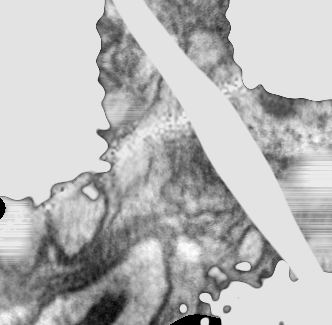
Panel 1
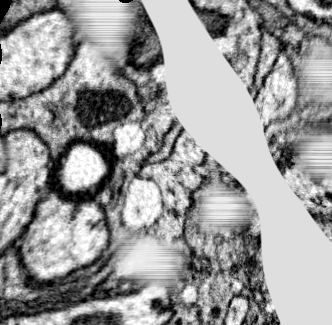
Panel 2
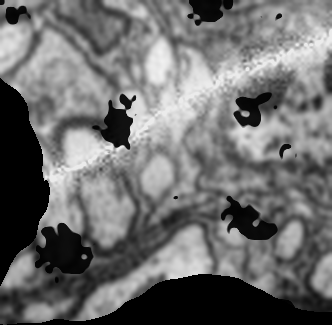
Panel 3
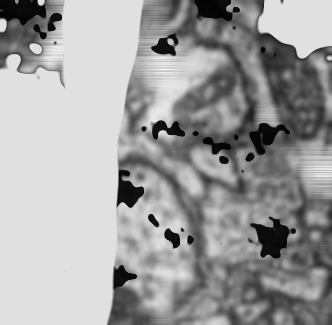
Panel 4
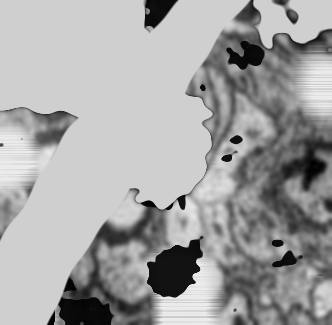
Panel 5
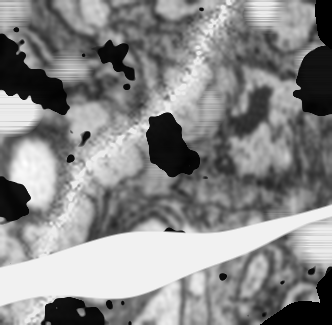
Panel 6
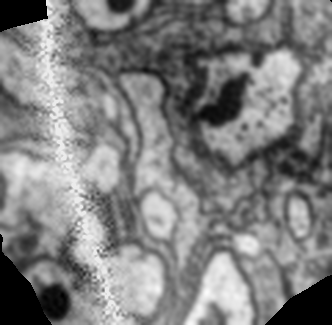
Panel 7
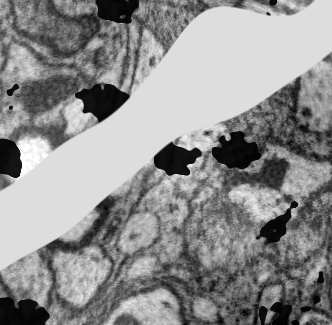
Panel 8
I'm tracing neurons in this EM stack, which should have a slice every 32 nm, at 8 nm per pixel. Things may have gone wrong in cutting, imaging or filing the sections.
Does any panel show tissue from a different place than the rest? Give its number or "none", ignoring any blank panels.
4

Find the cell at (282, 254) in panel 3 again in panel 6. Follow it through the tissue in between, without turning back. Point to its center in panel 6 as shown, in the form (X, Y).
(257, 272)

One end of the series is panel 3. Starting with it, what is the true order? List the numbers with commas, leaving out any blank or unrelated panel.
3, 1, 7, 6, 8, 2, 5

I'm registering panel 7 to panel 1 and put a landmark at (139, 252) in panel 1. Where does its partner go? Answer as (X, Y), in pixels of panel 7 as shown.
(213, 276)

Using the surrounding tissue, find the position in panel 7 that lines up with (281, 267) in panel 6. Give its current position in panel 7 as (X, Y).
(318, 193)

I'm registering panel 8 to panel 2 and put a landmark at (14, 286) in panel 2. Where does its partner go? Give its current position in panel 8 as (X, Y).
(68, 318)

